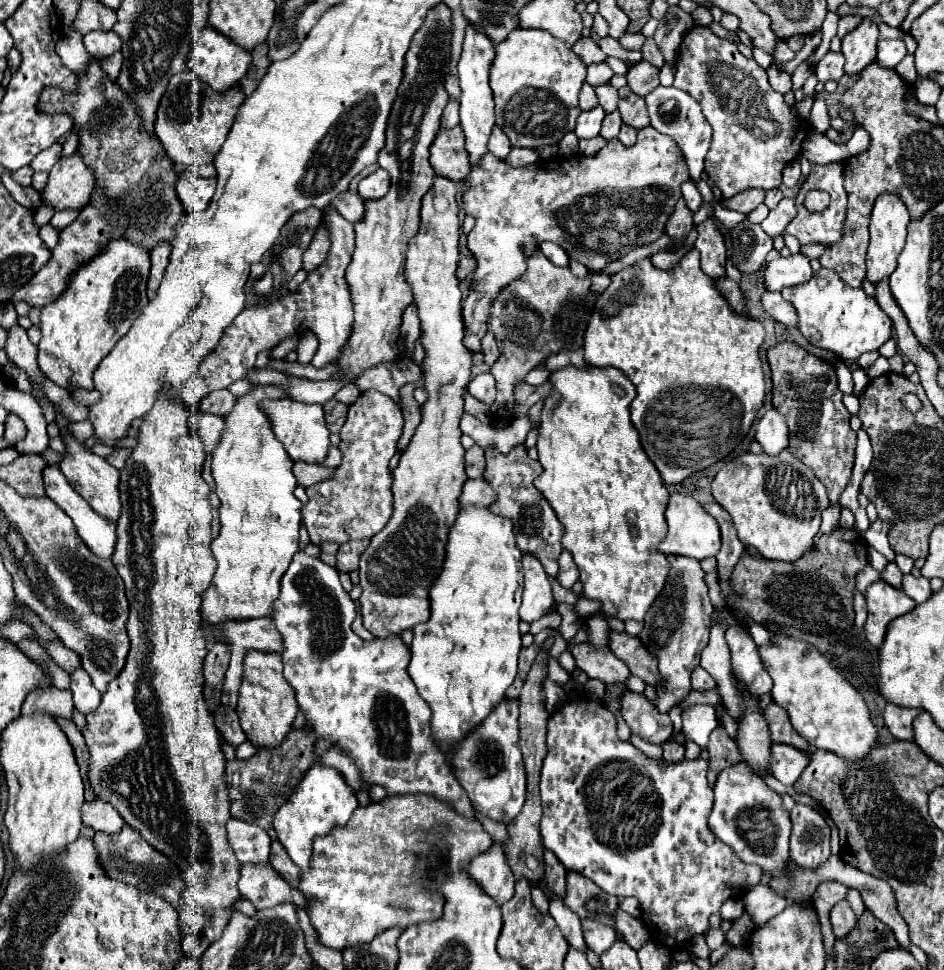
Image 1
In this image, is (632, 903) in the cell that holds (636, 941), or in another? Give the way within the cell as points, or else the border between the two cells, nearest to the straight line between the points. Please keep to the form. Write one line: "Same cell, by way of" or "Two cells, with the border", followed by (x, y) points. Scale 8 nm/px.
Two cells, with the border (618, 909), (623, 910), (623, 912), (626, 912), (627, 914), (629, 914), (629, 916), (633, 916), (633, 918), (642, 919)

